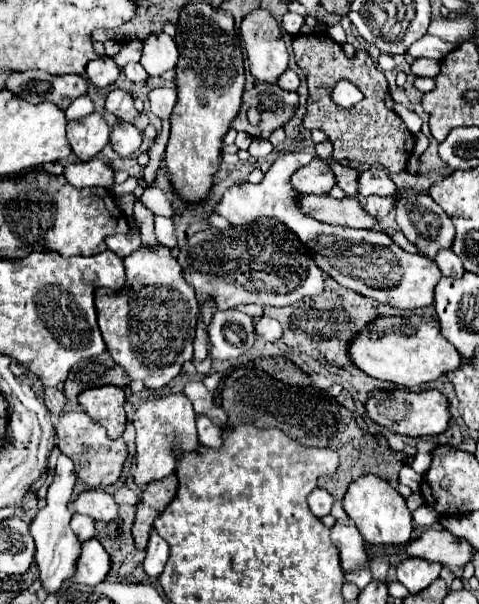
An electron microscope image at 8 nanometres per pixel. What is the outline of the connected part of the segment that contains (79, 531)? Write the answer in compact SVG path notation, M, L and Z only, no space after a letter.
M74 513L72 515L72 531L76 533L76 537L80 541L88 541L94 537L94 521L88 517L88 515L80 515L80 513Z

